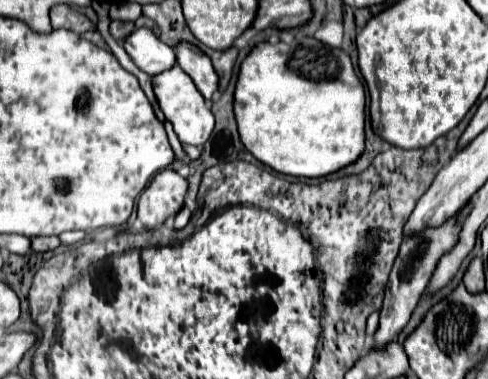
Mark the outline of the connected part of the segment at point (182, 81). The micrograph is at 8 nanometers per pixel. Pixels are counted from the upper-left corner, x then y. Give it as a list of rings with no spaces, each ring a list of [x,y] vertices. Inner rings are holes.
[[[173,66],[157,76],[151,78],[153,80],[153,92],[157,96],[157,102],[165,114],[165,118],[173,124],[173,130],[177,132],[179,140],[183,144],[193,144],[193,146],[203,146],[207,142],[207,138],[213,132],[213,114],[205,104],[205,98],[201,96],[201,92],[197,90],[197,86],[193,84],[193,80],[179,68]]]

